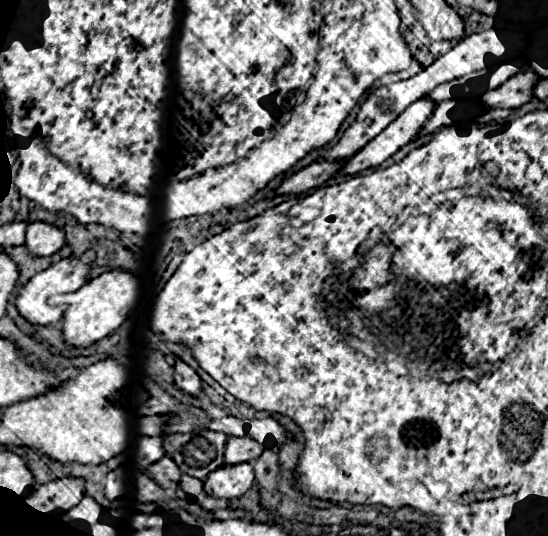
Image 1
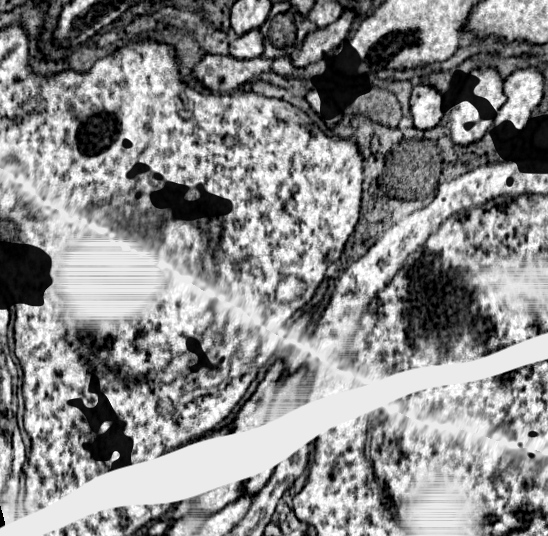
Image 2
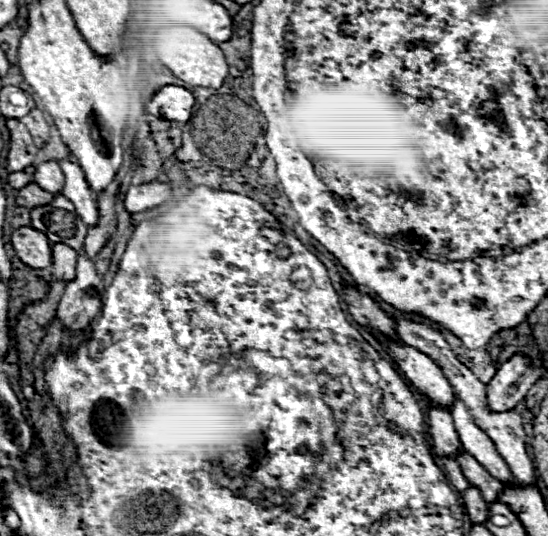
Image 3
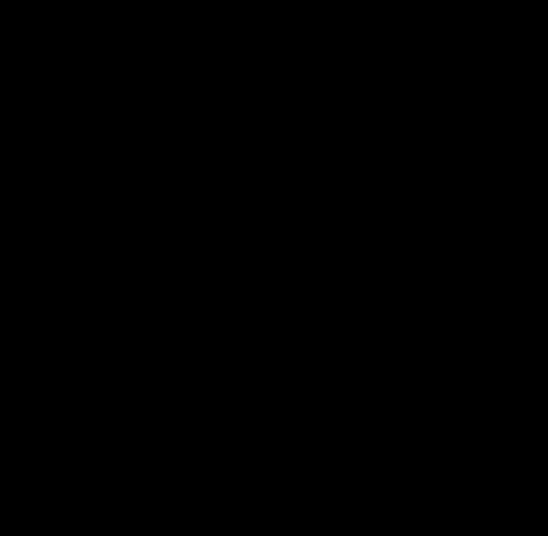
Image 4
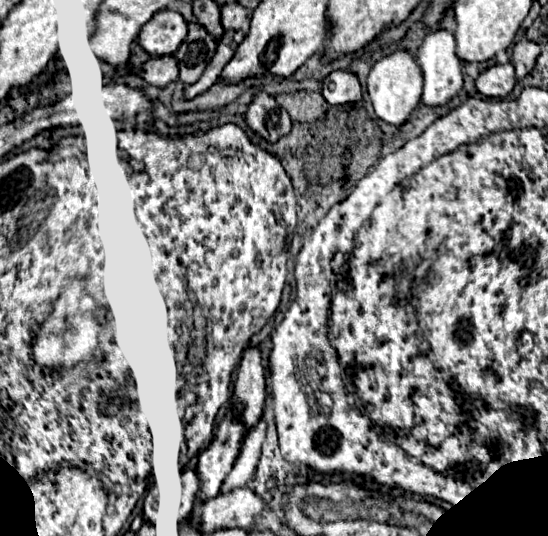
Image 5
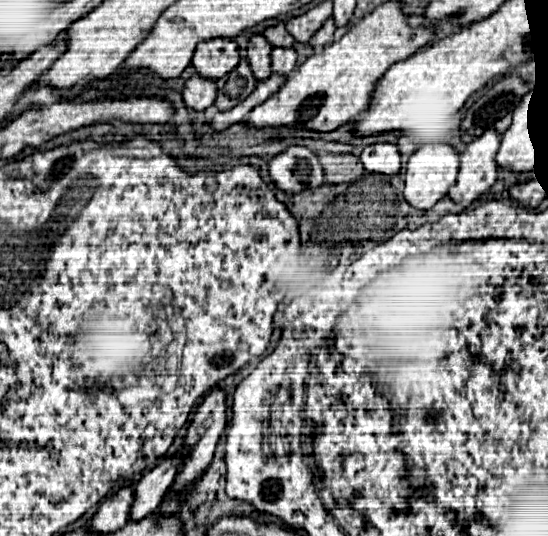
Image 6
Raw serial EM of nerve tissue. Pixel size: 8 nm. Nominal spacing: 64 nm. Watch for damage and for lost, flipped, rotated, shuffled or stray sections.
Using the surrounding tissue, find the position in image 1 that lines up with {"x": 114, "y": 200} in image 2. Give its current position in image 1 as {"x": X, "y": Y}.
{"x": 432, "y": 364}

